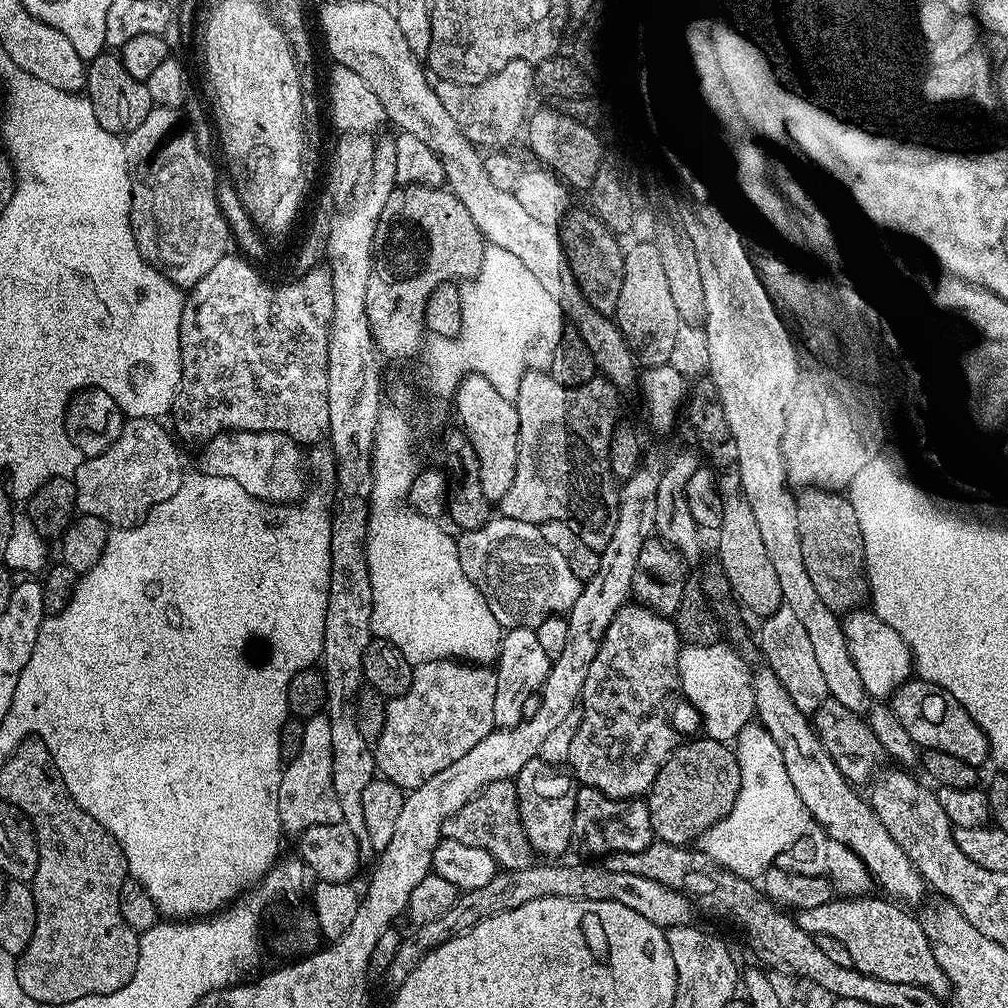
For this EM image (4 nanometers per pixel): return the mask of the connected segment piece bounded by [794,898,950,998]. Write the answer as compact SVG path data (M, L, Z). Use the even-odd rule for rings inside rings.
M833 898L822 906L814 906L814 910L802 910L795 913L796 924L806 931L813 938L829 936L842 946L846 946L846 954L851 967L854 967L863 976L873 976L882 982L896 982L898 984L913 984L919 988L925 988L941 998L947 997L950 992L950 985L946 974L942 974L942 966L932 953L932 947L928 941L928 935L924 932L923 923L915 920L908 912L903 912L899 903L888 898L880 900L868 900L869 898Z

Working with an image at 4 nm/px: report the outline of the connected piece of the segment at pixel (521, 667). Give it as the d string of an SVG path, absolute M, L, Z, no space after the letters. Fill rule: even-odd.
M512 626L503 633L500 641L500 654L494 661L496 689L494 690L494 722L496 728L513 728L525 719L528 699L533 699L546 682L552 661L546 658L538 642L535 631L530 628ZM528 704L528 705L527 705ZM524 707L525 712L524 712Z

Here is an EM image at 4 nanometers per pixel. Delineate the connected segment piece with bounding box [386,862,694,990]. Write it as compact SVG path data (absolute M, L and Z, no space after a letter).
M533 862L529 868L523 868L517 872L500 870L497 871L496 876L490 882L486 882L486 886L478 886L478 890L460 892L456 904L450 906L450 910L446 910L446 914L442 914L442 918L434 918L434 922L426 922L419 925L415 929L416 933L409 940L408 937L401 939L398 946L398 954L394 954L394 962L390 962L386 973L386 981L388 980L390 986L389 989L395 990L400 988L402 982L406 982L406 978L418 966L418 962L422 962L422 958L426 954L430 954L430 950L442 946L442 942L450 942L450 938L461 936L464 932L470 931L474 926L478 926L478 922L482 922L494 914L509 912L526 902L534 902L538 898L546 898L547 896L574 898L575 900L593 900L594 902L619 902L622 906L627 906L629 910L634 910L634 914L642 914L642 918L646 918L646 922L654 922L654 926L665 930L693 923L692 912L694 913L694 906L692 902L687 900L680 892L662 886L660 882L654 882L650 878L642 878L640 874L614 872L606 866L598 868L590 864L560 863L564 862Z

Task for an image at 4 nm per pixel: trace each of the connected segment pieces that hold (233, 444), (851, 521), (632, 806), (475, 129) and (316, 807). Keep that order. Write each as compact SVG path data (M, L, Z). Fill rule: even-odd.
M220 432L217 436L212 437L203 445L200 452L199 471L206 473L208 476L221 476L230 478L246 490L254 498L263 500L269 504L296 504L303 501L304 496L304 464L306 468L306 456L302 451L301 445L287 436L285 432Z
M804 490L798 496L796 521L798 522L798 546L802 550L802 566L806 566L806 578L814 586L818 598L830 612L849 614L857 611L868 596L868 578L864 574L864 551L860 545L860 535L856 529L856 519L848 507L845 497L824 490Z
M593 788L576 789L576 817L572 839L588 852L603 857L613 852L637 852L646 850L654 842L650 826L650 810L643 799L621 801L610 798ZM604 852L604 853L603 853Z
M515 60L477 84L455 84L437 79L434 89L446 114L454 118L470 143L480 150L504 150L525 127L528 95L534 92L534 68L527 60Z
M327 715L309 716L303 721L300 749L292 761L283 765L278 786L278 818L281 829L292 838L299 837L312 826L341 823L338 798L334 798L332 781L332 751L330 750L330 722Z

